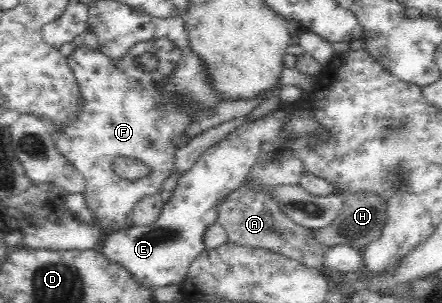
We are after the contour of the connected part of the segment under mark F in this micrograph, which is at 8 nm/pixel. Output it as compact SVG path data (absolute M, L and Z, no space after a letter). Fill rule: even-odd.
M167 38L139 42L122 60L111 60L86 45L77 47L68 57L76 81L80 83L84 106L82 114L74 118L70 126L52 135L59 152L84 178L83 196L88 211L94 214L94 223L104 236L134 227L134 210L144 198L160 193L160 186L172 176L176 150L190 140L184 130L192 122L191 114L185 108L177 110L173 104L165 104L163 98L167 94L157 94L161 80L174 70L180 57L180 47ZM144 54L156 57L154 70L146 71L136 63L136 58ZM118 158L140 162L148 171L146 176L138 180L121 178L114 171L114 162Z

